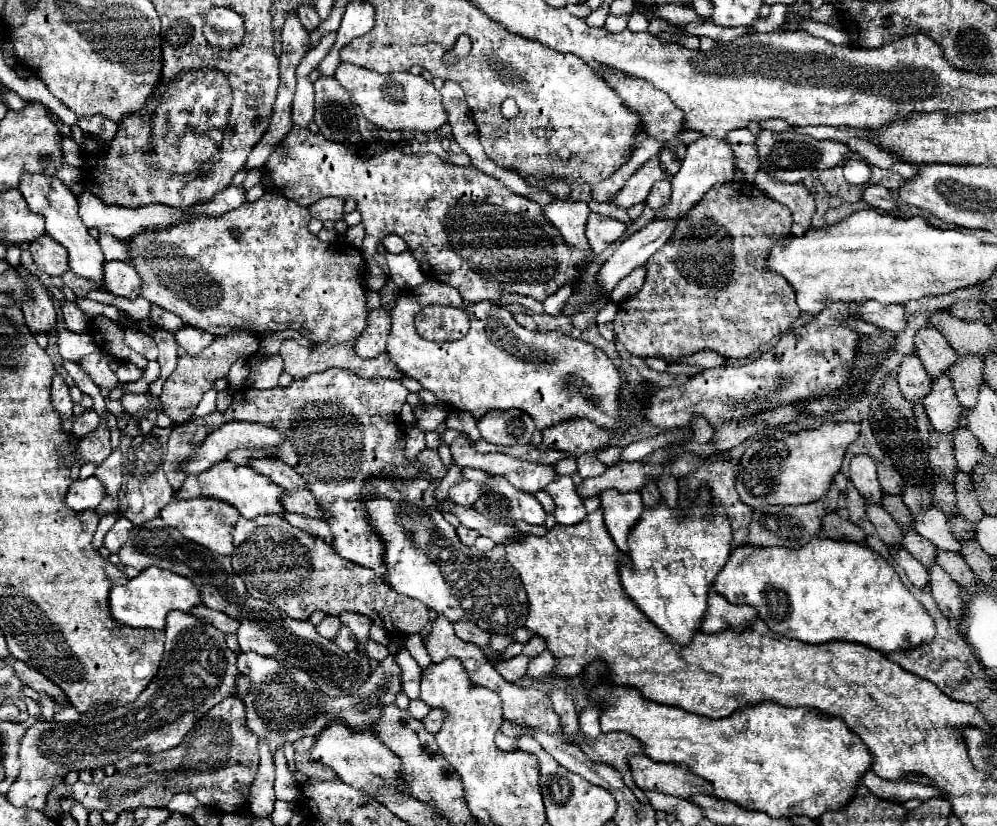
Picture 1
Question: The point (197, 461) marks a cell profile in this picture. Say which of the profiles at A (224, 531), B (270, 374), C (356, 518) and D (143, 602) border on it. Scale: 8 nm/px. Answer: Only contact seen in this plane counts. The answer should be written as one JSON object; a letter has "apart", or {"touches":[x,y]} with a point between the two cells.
{"A":"apart","B":"apart","C":{"touches":[247,422]},"D":"apart"}

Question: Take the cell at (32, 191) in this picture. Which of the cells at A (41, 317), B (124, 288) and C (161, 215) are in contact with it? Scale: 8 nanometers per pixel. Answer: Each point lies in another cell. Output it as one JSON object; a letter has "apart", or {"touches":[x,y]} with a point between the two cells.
{"A":"apart","B":{"touches":[102,272]},"C":{"touches":[79,215]}}

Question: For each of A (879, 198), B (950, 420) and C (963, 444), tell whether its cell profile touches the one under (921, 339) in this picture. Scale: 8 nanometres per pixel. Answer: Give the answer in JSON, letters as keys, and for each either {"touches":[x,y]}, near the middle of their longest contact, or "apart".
{"A":"apart","B":{"touches":[939,375]},"C":"apart"}

